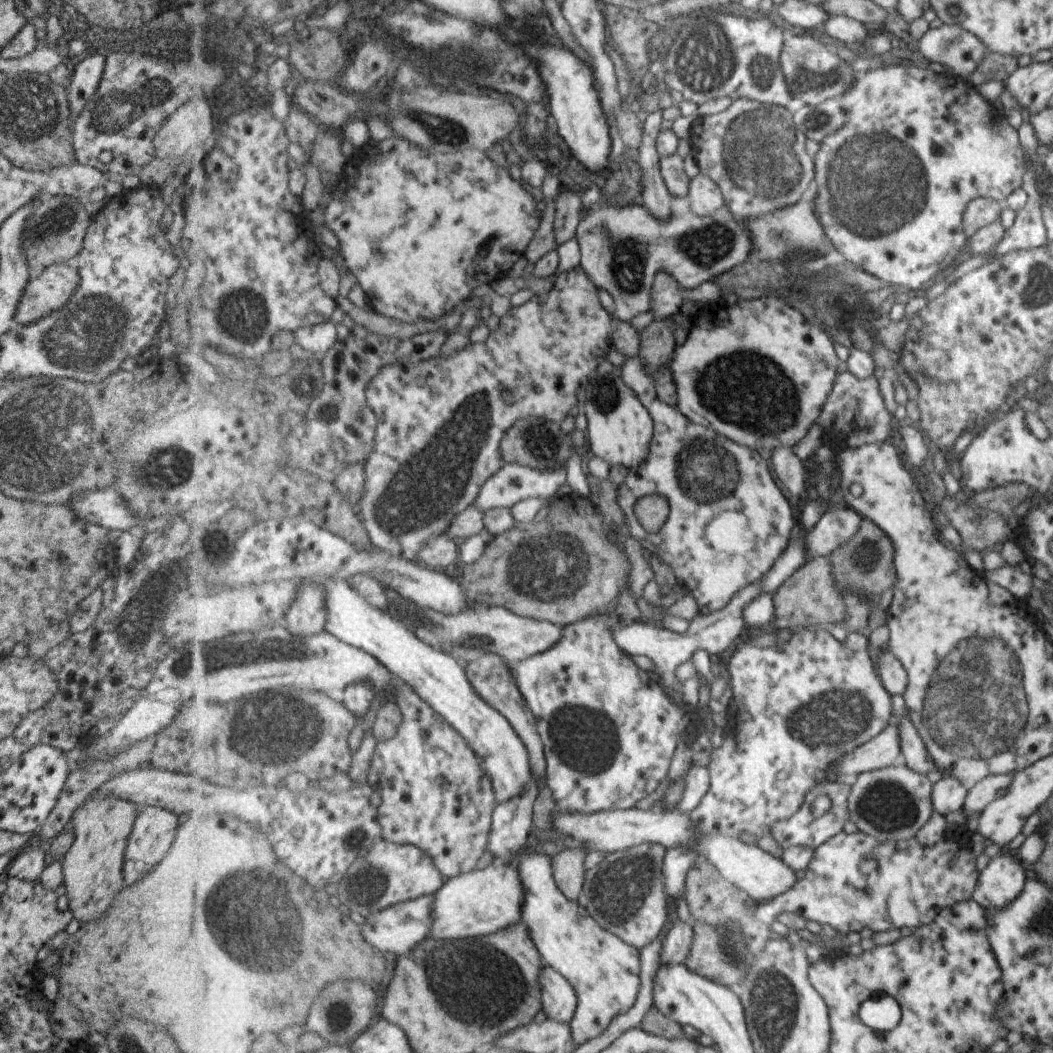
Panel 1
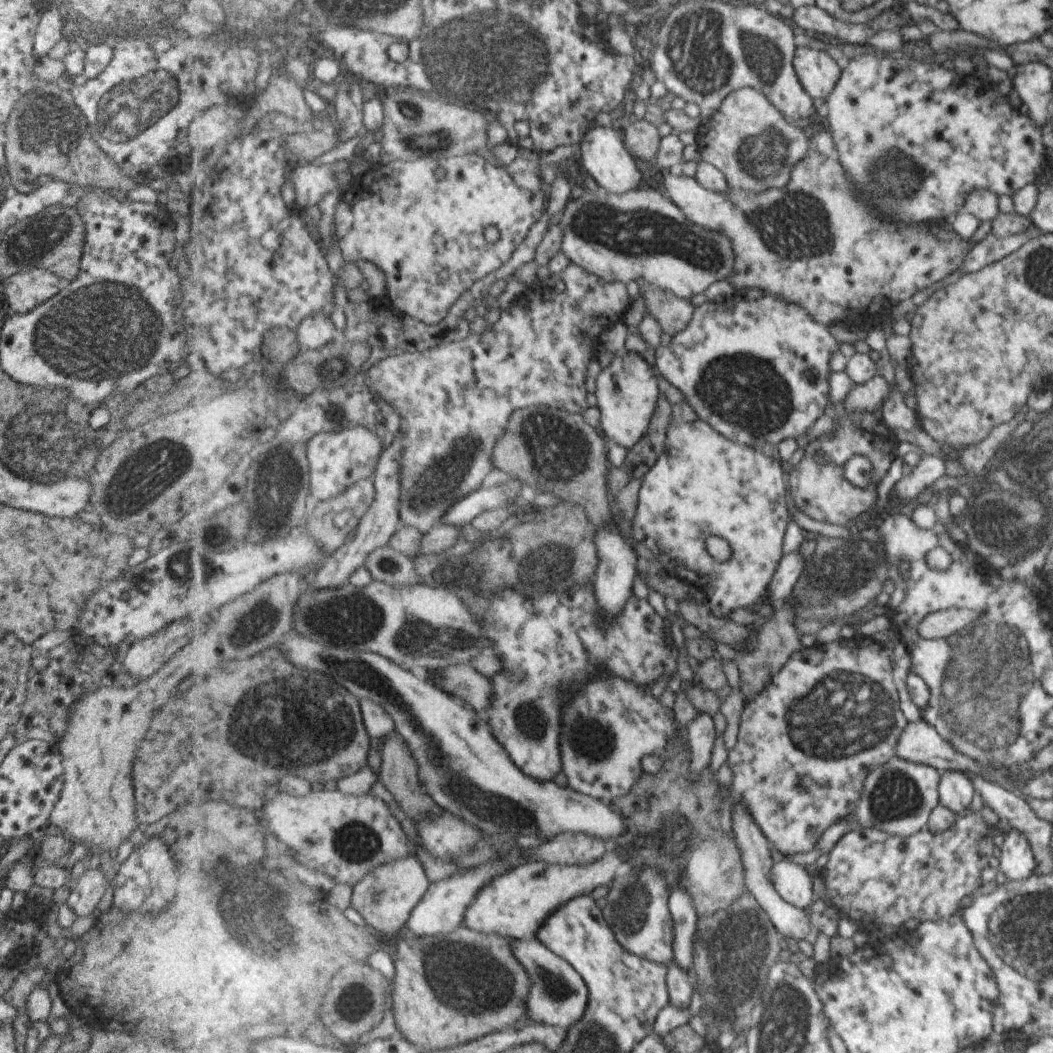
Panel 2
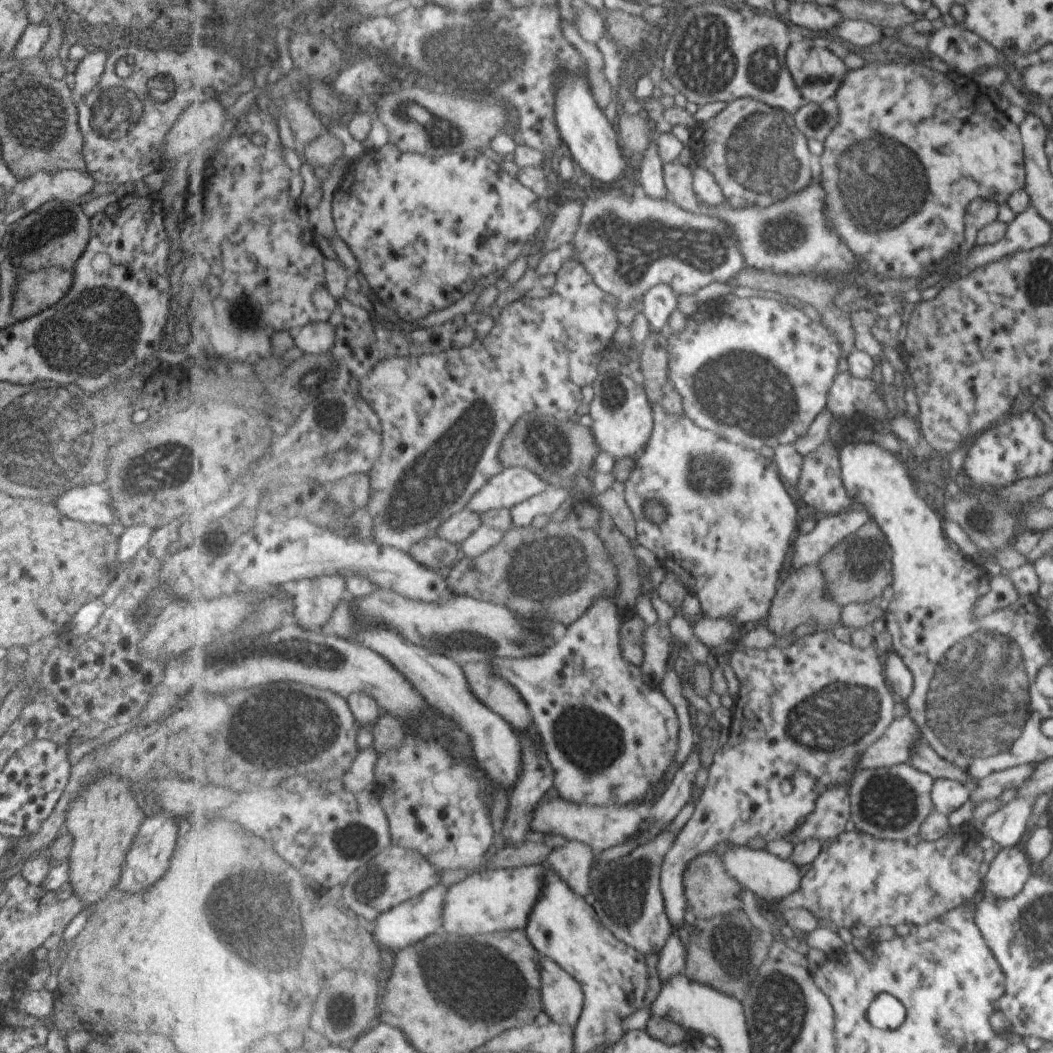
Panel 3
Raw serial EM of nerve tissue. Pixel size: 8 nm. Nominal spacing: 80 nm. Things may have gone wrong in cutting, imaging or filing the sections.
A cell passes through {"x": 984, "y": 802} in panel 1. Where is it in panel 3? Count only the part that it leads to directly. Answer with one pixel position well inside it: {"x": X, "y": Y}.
{"x": 991, "y": 789}

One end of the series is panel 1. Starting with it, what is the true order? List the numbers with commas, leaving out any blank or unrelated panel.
1, 3, 2

